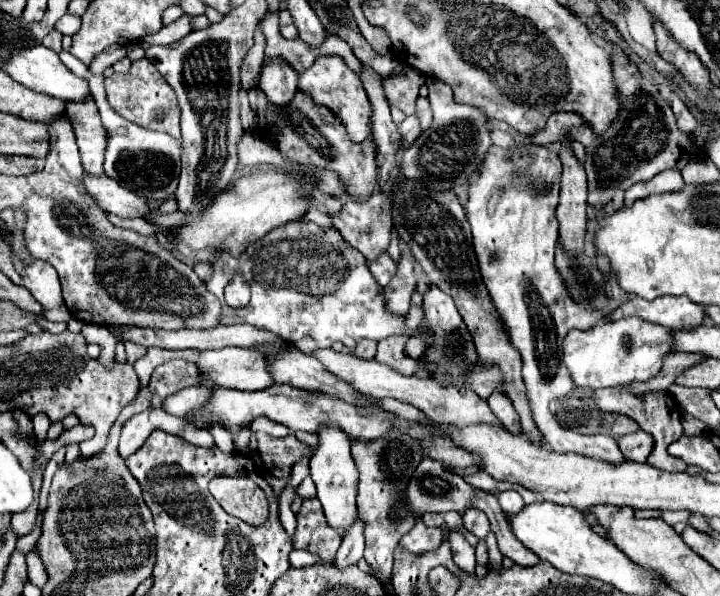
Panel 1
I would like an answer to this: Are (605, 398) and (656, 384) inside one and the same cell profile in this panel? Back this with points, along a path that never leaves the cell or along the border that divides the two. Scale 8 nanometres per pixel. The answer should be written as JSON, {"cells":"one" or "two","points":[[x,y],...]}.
{"cells":"two","points":[[622,386],[622,388],[625,391],[634,393],[635,395],[643,395],[644,392],[657,392],[667,390]]}

